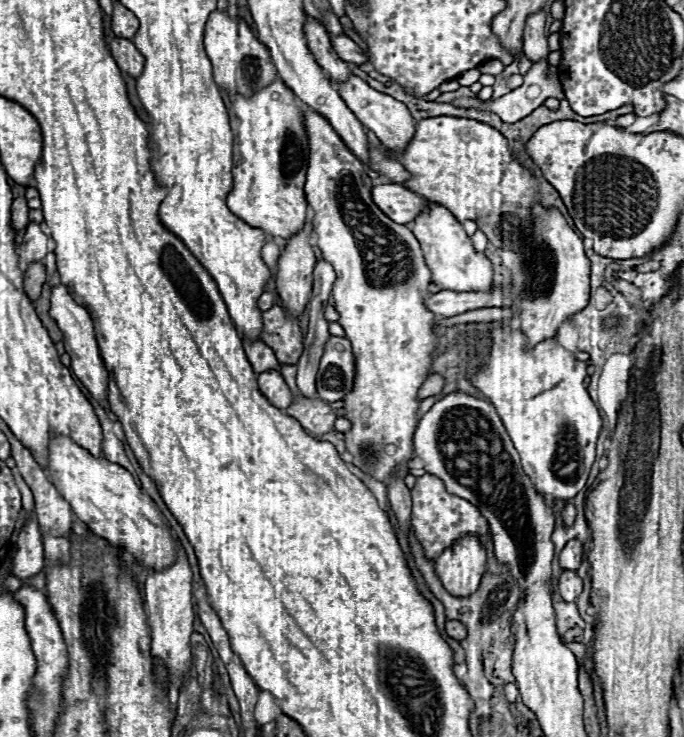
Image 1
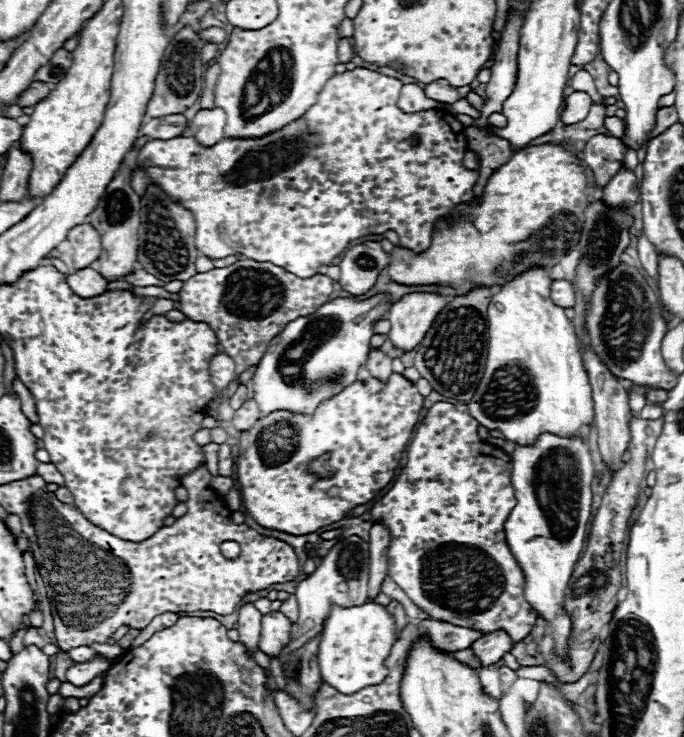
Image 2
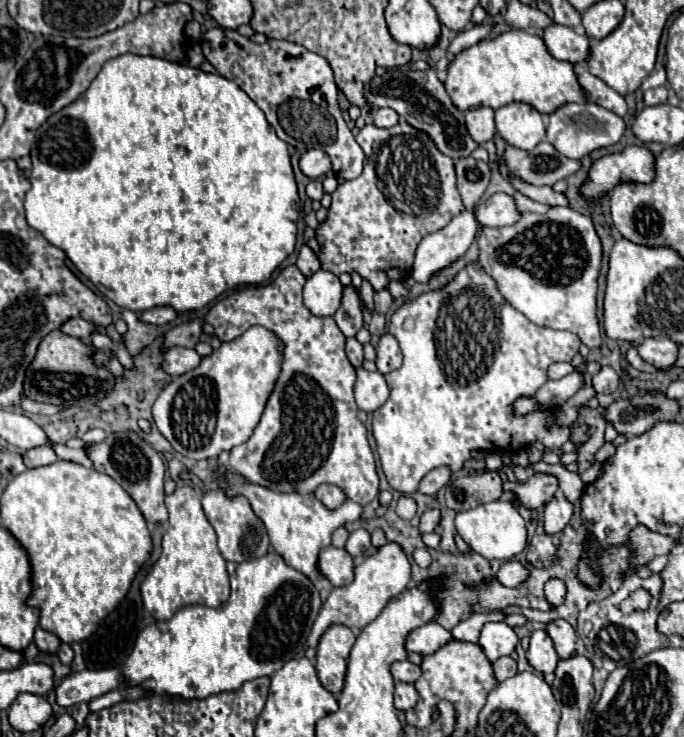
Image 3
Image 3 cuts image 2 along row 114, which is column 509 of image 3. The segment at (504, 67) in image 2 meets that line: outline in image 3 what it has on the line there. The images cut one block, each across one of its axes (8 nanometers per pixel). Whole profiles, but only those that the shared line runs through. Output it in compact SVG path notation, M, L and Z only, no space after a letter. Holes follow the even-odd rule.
M536 472L528 482L518 484L518 482L504 482L504 490L512 490L516 492L518 500L526 506L526 508L540 508L544 506L548 500L552 500L552 496L558 490L558 478L552 474L540 474Z

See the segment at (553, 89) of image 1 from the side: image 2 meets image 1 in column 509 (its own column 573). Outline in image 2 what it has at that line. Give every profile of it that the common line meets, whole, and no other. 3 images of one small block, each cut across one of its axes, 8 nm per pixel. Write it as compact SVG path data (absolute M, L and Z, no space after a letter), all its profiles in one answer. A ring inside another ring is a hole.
M574 92L565 99L565 105L561 113L561 120L565 124L574 124L574 122L580 122L586 118L586 114L592 106L592 100L586 92Z

